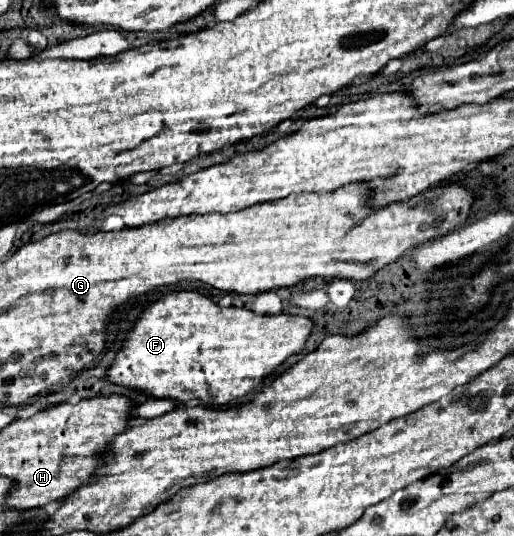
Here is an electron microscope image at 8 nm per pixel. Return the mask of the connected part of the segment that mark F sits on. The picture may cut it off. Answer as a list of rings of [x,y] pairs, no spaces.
[[[196,291],[168,293],[138,317],[108,371],[108,379],[130,389],[140,389],[152,397],[176,399],[182,405],[226,405],[264,387],[276,367],[304,349],[312,329],[314,319],[310,317],[286,313],[258,315],[246,307],[220,307]]]

